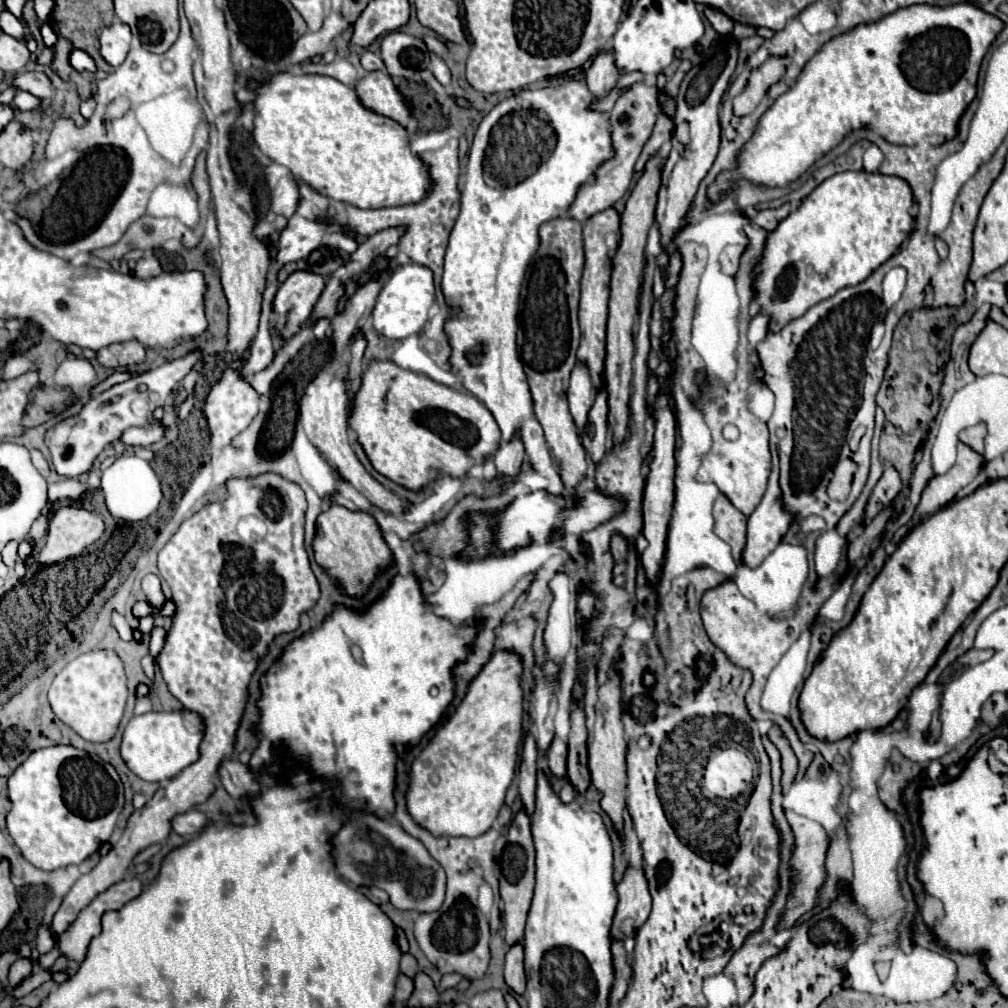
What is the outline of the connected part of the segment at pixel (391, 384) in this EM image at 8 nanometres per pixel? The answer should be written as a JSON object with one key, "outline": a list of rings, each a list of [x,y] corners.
{"outline":[[[391,360],[367,364],[347,420],[373,468],[409,490],[429,484],[435,470],[463,478],[473,464],[483,462],[499,446],[501,438],[491,412],[475,396],[403,370]]]}

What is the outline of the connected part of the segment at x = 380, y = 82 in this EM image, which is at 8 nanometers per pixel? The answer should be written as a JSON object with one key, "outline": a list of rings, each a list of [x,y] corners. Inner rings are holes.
{"outline":[[[383,70],[369,72],[367,76],[359,78],[355,84],[355,92],[363,108],[387,116],[399,122],[407,130],[415,130],[417,122],[411,116],[409,108],[403,102],[403,96],[393,86],[393,80]]]}

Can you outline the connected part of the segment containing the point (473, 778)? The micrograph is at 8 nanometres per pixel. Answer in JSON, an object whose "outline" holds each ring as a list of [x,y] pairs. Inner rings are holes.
{"outline":[[[497,650],[469,686],[455,714],[441,726],[411,766],[407,808],[433,836],[481,836],[493,822],[515,778],[523,740],[523,660],[511,650]]]}

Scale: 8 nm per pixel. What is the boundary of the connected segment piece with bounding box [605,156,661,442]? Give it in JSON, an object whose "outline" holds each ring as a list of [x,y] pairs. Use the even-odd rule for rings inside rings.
{"outline":[[[651,158],[645,166],[643,176],[633,188],[625,212],[621,214],[621,242],[613,256],[611,270],[611,296],[609,296],[609,320],[607,320],[607,360],[605,360],[605,384],[609,394],[609,426],[613,428],[613,438],[621,442],[627,434],[629,424],[629,394],[631,394],[631,360],[633,360],[633,324],[637,318],[637,296],[639,278],[643,268],[643,254],[649,226],[655,220],[655,204],[659,190],[659,158]]]}

